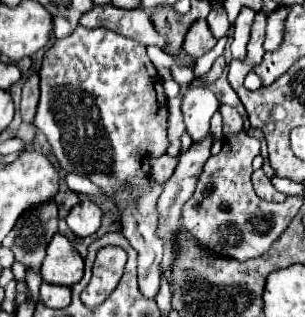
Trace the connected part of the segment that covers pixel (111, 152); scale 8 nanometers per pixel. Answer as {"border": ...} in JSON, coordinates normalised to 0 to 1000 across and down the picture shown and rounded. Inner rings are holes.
{"border":[[[256,79],[223,117],[184,123],[184,136],[144,167],[144,218],[131,211],[131,281],[138,300],[111,394],[151,426],[203,533],[289,558],[348,621],[361,615],[380,634],[387,659],[400,666],[400,735],[452,792],[459,918],[479,937],[511,937],[525,905],[518,849],[538,798],[538,760],[518,741],[511,653],[531,609],[531,577],[498,558],[498,502],[544,489],[557,451],[544,426],[544,369],[525,369],[525,344],[544,344],[551,319],[531,287],[531,256],[479,174],[479,148],[341,85],[289,91]]]}

